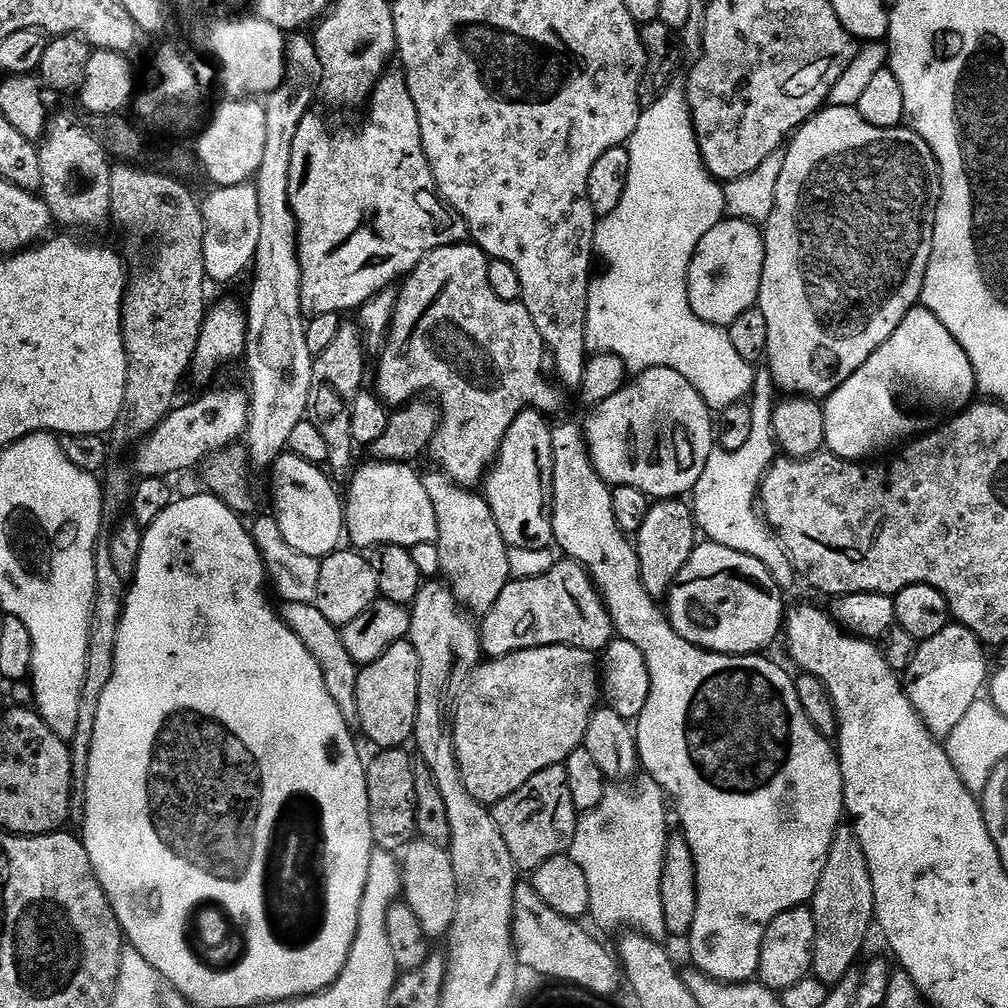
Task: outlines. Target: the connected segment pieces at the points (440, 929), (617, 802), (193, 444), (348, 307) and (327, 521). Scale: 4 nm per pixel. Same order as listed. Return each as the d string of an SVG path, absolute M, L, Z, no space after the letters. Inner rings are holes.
M413 838L402 850L402 867L400 869L403 903L414 910L419 925L427 934L429 941L447 937L454 922L454 910L458 910L458 886L454 882L454 862L452 855L443 844L429 840Z
M651 778L643 779L605 791L602 802L577 819L570 855L586 874L590 920L608 932L620 928L664 942L669 934L662 915L662 858L670 835L670 808L663 790Z
M224 388L221 392L208 392L198 397L193 404L181 403L173 407L167 418L150 435L144 437L138 448L140 453L133 458L131 467L137 473L140 471L141 477L161 478L172 478L175 472L184 472L196 463L197 467L213 452L230 447L247 433L249 403L247 391L231 392Z
M385 71L375 88L372 89L368 108L368 121L364 124L364 133L359 136L356 132L344 128L341 132L332 133L332 128L323 120L316 116L315 111L306 114L302 122L298 125L298 131L294 133L294 150L290 150L290 186L288 187L288 201L292 204L292 211L296 214L296 226L298 229L298 255L300 257L300 301L305 317L321 316L338 312L347 314L355 313L370 298L374 298L380 292L389 291L393 287L392 283L396 279L407 277L422 262L422 258L435 248L459 244L465 239L466 225L452 207L440 195L436 188L436 179L428 165L428 159L424 156L422 146L422 126L418 126L418 106L414 106L414 98L410 98L408 83L403 71Z
M285 451L284 455L279 456L273 462L270 475L272 475L272 504L276 507L274 515L278 526L282 526L282 534L285 536L286 542L290 542L290 546L294 546L294 550L298 550L298 554L306 554L319 561L337 551L341 547L340 539L343 541L346 536L344 526L346 504L341 493L340 496L336 493L335 486L337 487L337 485L330 479L329 473L321 465L311 464L298 458L292 452Z

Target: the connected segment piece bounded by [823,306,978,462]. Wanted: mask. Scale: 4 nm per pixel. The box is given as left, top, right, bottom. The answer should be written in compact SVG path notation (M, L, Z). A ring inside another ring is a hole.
M917 306L906 314L906 318L902 318L898 330L894 330L894 334L890 334L890 338L886 338L886 342L882 342L882 346L878 346L870 358L866 358L862 367L823 401L827 451L843 460L867 461L875 457L872 456L875 452L899 440L907 441L917 434L927 433L933 423L932 416L944 418L964 411L973 403L977 392L976 375L970 366L970 358L966 358L966 350L958 346L954 334L950 334L950 330L938 322L929 308Z

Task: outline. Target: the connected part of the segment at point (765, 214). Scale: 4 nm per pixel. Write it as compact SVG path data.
M679 78L673 79L665 88L668 89L649 108L647 105L641 111L640 117L638 118L638 126L626 145L630 154L630 178L626 182L626 194L622 194L622 202L618 202L618 206L614 206L614 214L599 217L596 226L596 233L594 234L596 246L594 252L598 257L599 263L601 260L608 269L605 270L604 276L597 275L593 279L592 286L588 290L588 309L586 310L584 341L586 342L589 353L599 354L601 352L609 352L620 359L624 367L632 374L639 374L651 368L678 370L678 374L682 374L682 378L686 378L686 382L690 382L690 386L694 386L694 390L698 390L698 394L706 402L706 406L711 408L713 413L718 414L722 410L726 410L726 406L734 406L751 396L752 383L755 382L755 371L753 365L748 364L746 358L741 358L734 351L734 346L730 346L730 338L725 329L702 322L694 314L694 310L690 305L688 305L688 271L690 270L690 262L698 250L698 242L702 242L702 238L706 238L706 234L710 234L710 230L714 230L714 226L718 226L718 222L725 219L726 213L733 220L750 220L757 226L763 225L768 221L770 214L774 210L774 194L778 190L778 174L782 174L784 152L779 151L770 154L770 158L766 158L766 162L762 162L762 166L758 166L758 170L750 170L750 174L742 174L742 178L729 180L725 184L721 183L721 181L714 179L708 173L704 165L704 159L700 153L698 138L696 137L692 115L688 106L688 93L686 91L685 81L683 79L679 80Z

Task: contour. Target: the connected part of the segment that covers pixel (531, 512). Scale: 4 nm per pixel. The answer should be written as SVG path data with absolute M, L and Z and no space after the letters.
M525 410L514 418L500 454L482 484L494 522L498 522L498 530L502 530L502 538L509 548L542 550L554 544L550 507L552 428L544 420L547 420L545 413L535 410Z

